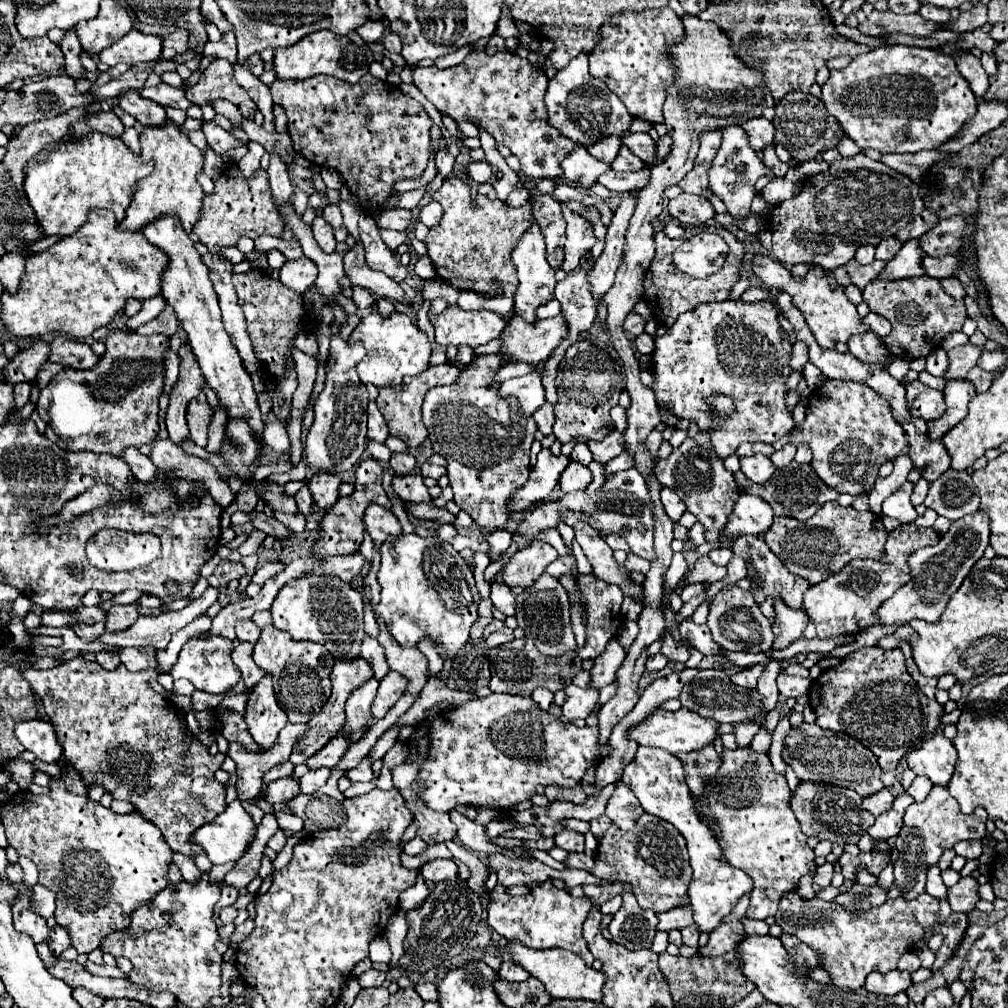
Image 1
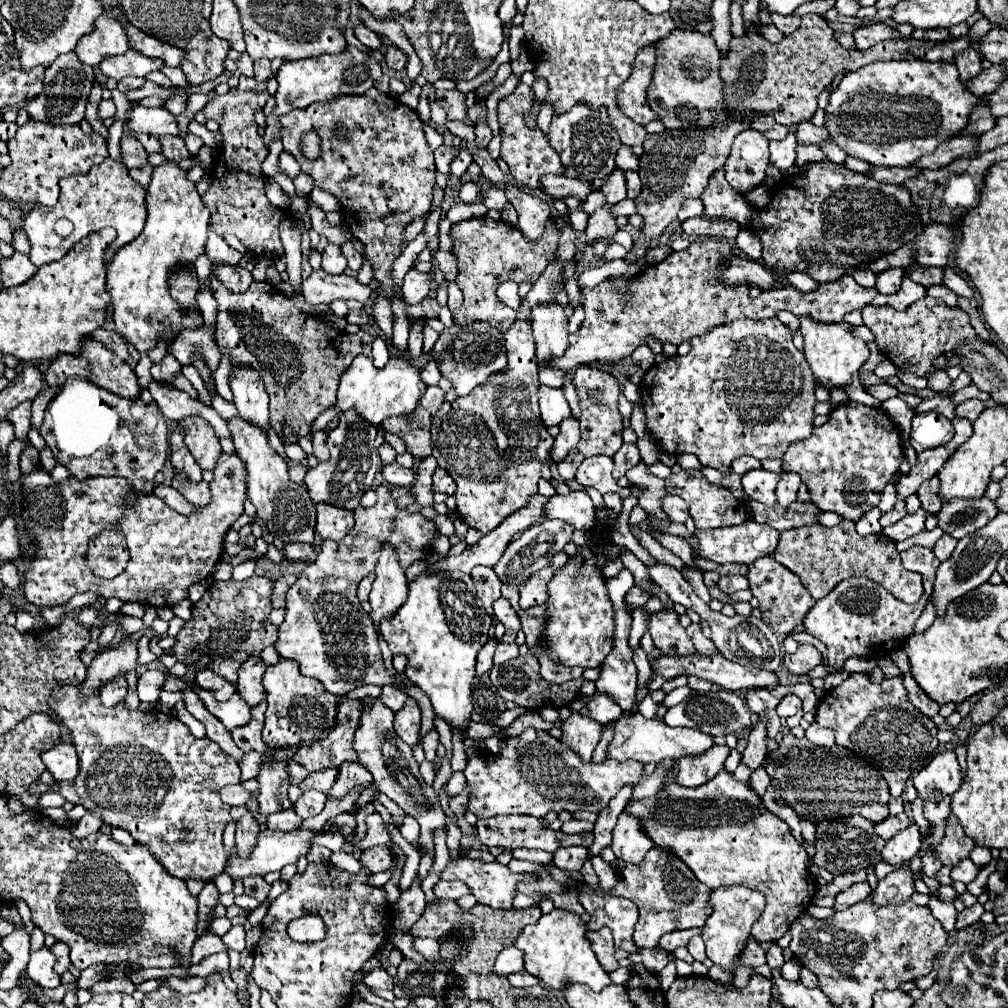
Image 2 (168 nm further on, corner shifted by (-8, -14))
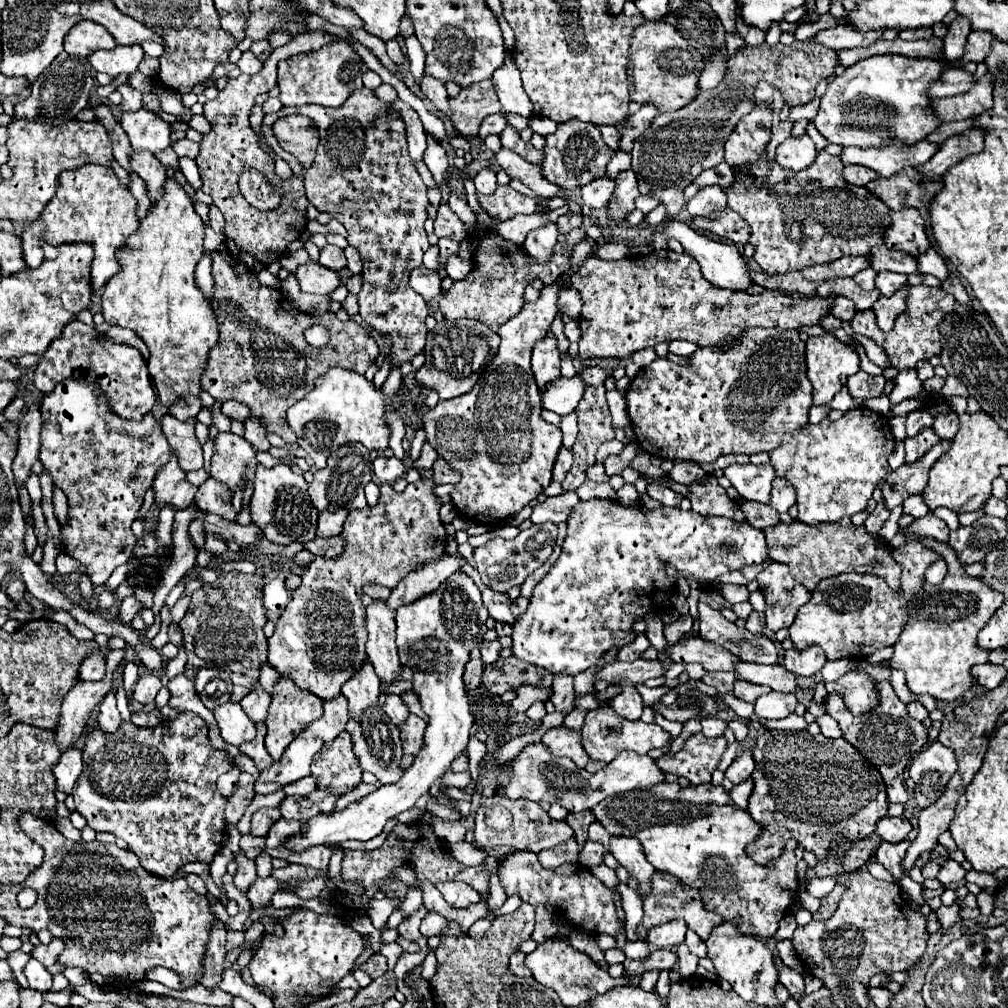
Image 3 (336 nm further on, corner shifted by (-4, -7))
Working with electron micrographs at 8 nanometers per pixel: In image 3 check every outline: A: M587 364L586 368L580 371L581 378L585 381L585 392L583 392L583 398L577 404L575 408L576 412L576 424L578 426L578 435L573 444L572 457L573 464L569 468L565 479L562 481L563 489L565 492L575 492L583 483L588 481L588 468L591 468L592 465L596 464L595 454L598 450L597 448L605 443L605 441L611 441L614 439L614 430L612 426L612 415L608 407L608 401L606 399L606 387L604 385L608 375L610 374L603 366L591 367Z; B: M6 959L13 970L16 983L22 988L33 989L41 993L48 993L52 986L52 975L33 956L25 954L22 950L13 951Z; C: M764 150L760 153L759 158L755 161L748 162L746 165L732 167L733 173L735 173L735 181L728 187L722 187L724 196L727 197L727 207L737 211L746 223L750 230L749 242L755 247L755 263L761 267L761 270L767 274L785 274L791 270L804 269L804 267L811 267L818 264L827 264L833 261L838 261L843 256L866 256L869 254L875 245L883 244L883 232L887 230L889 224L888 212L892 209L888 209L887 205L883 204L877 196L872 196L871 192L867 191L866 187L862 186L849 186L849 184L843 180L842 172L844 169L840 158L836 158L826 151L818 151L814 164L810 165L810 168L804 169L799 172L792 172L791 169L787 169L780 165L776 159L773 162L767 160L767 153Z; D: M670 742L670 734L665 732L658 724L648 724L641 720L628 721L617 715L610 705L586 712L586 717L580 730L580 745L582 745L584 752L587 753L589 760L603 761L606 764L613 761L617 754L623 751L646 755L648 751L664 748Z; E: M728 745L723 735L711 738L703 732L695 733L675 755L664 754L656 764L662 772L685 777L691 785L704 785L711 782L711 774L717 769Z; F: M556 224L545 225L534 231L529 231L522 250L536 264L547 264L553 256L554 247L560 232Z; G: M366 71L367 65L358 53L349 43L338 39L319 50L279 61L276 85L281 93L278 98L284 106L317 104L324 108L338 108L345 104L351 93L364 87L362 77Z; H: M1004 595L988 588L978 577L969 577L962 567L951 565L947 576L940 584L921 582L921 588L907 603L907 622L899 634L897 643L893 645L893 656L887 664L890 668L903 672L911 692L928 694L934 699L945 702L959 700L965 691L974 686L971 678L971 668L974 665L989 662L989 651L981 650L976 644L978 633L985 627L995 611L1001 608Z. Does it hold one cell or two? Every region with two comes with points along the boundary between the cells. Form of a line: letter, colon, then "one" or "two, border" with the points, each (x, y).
A: one
B: two, border (31, 956), (22, 968), (28, 986)
C: one
D: one
E: one
F: one
G: one
H: one

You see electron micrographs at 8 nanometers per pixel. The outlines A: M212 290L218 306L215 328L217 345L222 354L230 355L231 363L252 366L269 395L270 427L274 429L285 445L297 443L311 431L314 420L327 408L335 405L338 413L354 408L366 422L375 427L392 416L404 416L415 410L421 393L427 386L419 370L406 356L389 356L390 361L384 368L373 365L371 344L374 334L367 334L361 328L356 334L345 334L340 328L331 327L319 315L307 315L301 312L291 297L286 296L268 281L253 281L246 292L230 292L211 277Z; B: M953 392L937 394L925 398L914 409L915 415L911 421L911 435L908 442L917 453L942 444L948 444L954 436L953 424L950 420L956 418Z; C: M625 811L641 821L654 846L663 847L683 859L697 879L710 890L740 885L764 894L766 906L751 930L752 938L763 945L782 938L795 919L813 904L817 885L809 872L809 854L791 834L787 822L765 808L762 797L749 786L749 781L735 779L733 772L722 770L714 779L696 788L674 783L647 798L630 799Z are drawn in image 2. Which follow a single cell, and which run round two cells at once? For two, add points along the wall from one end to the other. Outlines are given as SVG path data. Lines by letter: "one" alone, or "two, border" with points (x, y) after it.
A: two, border (371, 357), (359, 353), (339, 375), (337, 391), (335, 393), (335, 405)
B: two, border (915, 413), (924, 410), (937, 411), (949, 421)
C: one

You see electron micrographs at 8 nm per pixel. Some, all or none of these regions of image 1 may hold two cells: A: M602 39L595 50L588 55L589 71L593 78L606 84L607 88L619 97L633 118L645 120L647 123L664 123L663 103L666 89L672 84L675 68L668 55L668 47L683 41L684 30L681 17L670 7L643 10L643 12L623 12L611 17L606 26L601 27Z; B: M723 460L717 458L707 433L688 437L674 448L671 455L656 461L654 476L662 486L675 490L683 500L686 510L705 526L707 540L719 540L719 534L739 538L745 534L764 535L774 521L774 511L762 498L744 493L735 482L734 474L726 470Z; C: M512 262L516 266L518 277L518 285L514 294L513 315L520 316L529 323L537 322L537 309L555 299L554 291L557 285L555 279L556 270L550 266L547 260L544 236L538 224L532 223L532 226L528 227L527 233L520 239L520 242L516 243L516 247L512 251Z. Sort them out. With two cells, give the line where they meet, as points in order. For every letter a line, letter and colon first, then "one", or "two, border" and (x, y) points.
A: one
B: two, border (742, 492), (736, 499), (726, 523), (720, 530), (721, 533)
C: one

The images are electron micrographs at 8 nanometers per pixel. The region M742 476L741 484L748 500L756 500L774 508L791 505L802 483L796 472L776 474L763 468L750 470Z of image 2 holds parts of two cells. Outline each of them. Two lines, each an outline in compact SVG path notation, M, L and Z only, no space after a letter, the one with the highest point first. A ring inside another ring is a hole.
M753 469L742 474L741 484L748 500L756 500L768 507L776 506L775 489L779 483L780 474L764 470Z
M785 472L780 474L779 483L775 489L776 506L787 508L797 498L797 492L802 481L796 472Z

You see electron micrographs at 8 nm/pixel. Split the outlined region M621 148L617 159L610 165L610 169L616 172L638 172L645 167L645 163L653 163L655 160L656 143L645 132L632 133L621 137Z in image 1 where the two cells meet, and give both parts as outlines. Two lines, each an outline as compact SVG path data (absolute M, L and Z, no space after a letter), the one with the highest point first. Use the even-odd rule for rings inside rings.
M645 132L632 133L621 137L621 144L630 148L631 152L641 158L643 162L653 163L655 160L656 143Z
M622 145L618 154L617 159L613 161L613 165L610 165L610 169L616 172L638 172L645 167L645 163L641 158L635 156L627 146Z

